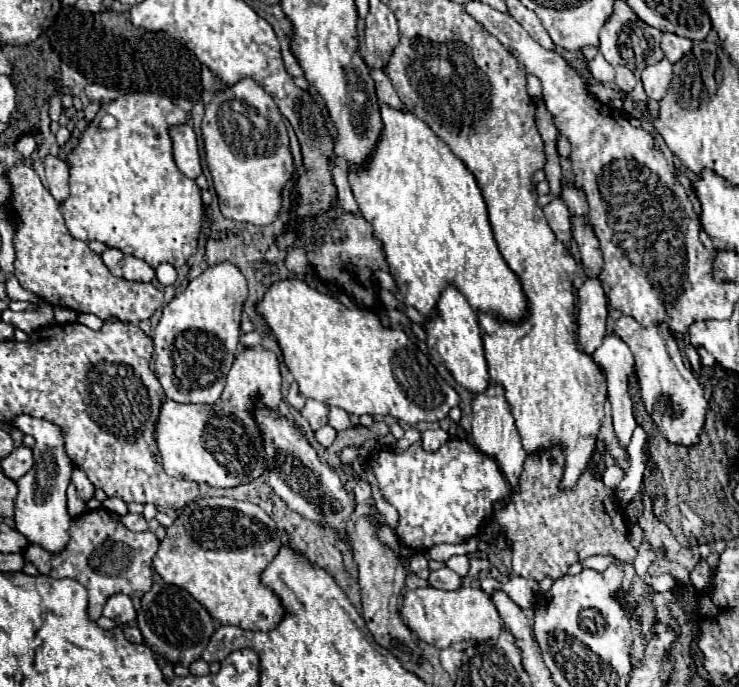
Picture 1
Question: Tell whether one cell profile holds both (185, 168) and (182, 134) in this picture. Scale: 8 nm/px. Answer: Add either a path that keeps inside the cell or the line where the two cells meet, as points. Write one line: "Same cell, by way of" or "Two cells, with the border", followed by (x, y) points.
Same cell, by way of (181, 151)

